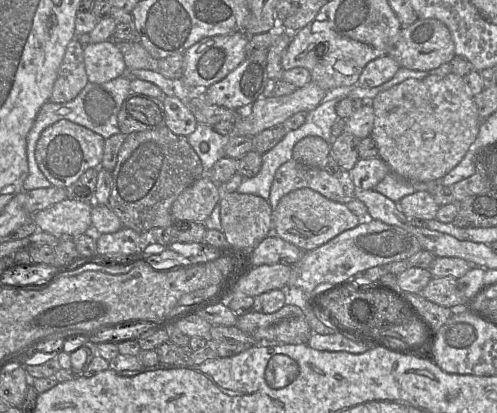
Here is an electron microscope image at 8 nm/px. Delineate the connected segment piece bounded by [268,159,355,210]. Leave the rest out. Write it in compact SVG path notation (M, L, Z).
M291 159L282 164L275 173L268 200L272 210L283 196L300 188L310 188L343 204L355 198L355 185L349 171L330 174L324 169L307 167Z

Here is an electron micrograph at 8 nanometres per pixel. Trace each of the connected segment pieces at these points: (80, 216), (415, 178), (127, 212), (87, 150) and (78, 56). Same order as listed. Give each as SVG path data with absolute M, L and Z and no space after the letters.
M65 199L46 209L36 212L32 222L38 230L57 238L77 238L92 232L91 211L89 203Z
M453 72L444 76L429 75L422 79L408 78L388 90L379 93L370 103L375 114L374 126L370 137L373 138L377 144L379 157L388 165L390 172L410 182L428 182L444 177L462 160L478 135L480 118L474 103L474 96L470 94L463 77Z
M165 125L153 130L131 133L126 135L118 153L112 171L112 188L107 205L121 220L123 227L137 233L156 227L168 227L175 222L171 215L172 204L186 188L202 176L204 169L200 158L185 136L174 134Z
M60 120L46 128L38 139L35 158L40 171L52 186L67 188L88 169L98 169L104 153L105 139L81 125Z
M76 38L68 44L53 86L50 102L72 101L89 82L85 71L83 47L84 45Z

